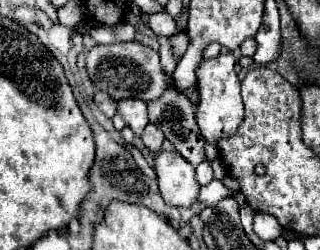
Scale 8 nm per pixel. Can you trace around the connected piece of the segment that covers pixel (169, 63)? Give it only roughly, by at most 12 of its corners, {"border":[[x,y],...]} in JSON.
{"border":[[161,37],[161,69],[171,75],[177,61],[171,55],[167,37]]}

